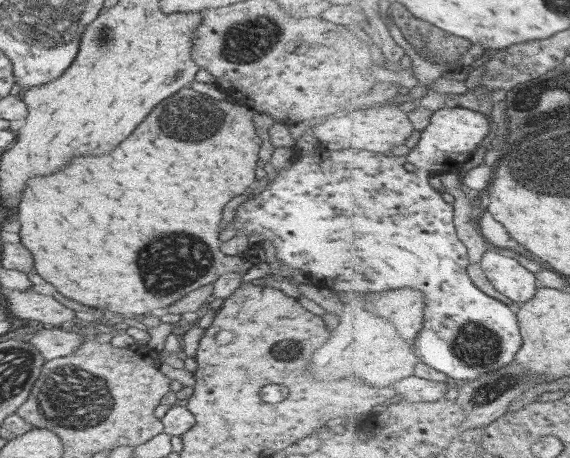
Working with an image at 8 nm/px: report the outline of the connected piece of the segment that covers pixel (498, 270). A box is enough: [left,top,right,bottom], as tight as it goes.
[481,247,540,305]

